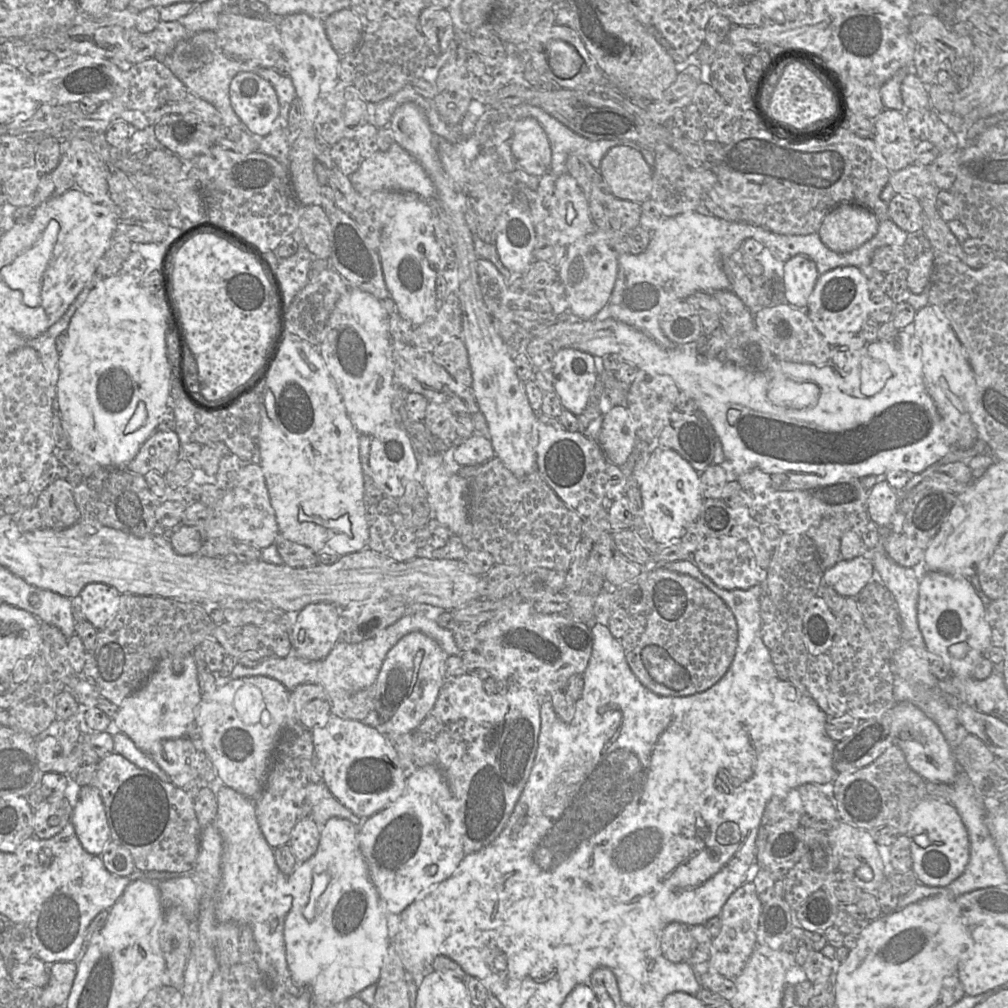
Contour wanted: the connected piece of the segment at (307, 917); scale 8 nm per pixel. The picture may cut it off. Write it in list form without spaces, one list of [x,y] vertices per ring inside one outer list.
[[[330,818],[321,827],[315,854],[297,865],[287,883],[292,904],[284,921],[284,942],[292,982],[307,989],[312,1003],[317,1004],[346,1002],[375,984],[389,946],[388,915],[360,851],[358,826],[343,818]]]

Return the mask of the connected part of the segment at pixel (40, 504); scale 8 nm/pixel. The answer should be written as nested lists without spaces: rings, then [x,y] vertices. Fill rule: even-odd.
[[[56,479],[37,495],[37,507],[43,528],[66,529],[81,519],[72,487],[67,479]]]

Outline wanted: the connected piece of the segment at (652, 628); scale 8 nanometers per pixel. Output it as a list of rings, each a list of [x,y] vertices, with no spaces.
[[[647,567],[643,572],[647,589],[647,611],[630,616],[630,628],[639,633],[635,648],[626,660],[639,682],[664,697],[687,697],[704,692],[716,684],[729,669],[737,647],[737,624],[726,603],[697,579],[668,570]]]

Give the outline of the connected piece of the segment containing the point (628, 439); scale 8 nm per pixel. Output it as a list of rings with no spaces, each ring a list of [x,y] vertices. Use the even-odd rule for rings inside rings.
[[[625,405],[612,407],[603,418],[597,442],[608,461],[621,466],[628,459],[636,443],[635,422]]]

